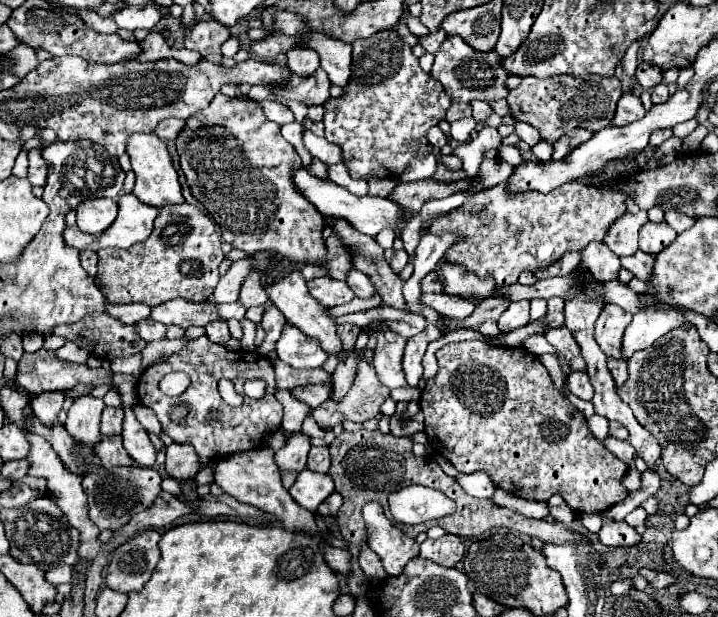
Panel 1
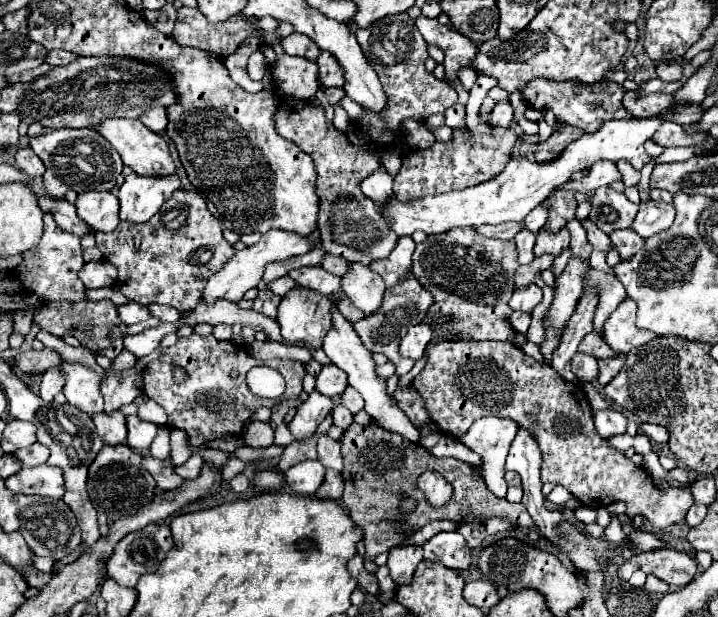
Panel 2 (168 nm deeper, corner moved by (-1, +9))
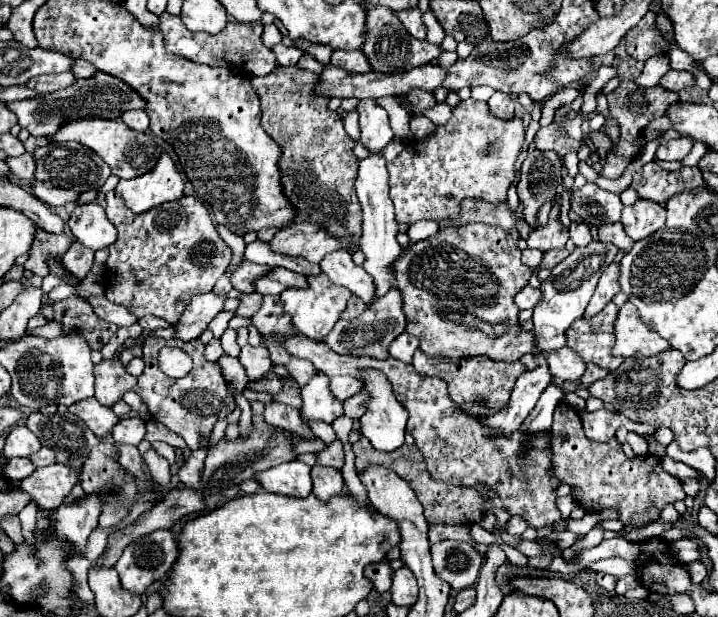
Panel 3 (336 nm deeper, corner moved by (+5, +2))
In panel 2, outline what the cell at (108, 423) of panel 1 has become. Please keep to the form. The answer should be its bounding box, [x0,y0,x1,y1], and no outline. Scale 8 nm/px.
[101,368,143,414]

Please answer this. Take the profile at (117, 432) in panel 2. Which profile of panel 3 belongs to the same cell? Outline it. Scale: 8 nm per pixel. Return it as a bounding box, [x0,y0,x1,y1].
[69,397,119,437]

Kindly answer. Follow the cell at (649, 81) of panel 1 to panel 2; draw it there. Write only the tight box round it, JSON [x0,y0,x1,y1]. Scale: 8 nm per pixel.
[655,64,681,82]

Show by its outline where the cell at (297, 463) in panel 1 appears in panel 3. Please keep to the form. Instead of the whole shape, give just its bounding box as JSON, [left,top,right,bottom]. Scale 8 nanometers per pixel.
[303,373,343,423]

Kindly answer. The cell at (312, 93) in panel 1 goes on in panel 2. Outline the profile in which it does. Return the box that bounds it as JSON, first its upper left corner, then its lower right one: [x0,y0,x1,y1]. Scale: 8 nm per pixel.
[317,52,343,88]

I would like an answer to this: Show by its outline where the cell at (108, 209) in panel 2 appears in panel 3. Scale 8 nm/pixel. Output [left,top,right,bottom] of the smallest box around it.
[69,203,117,251]

